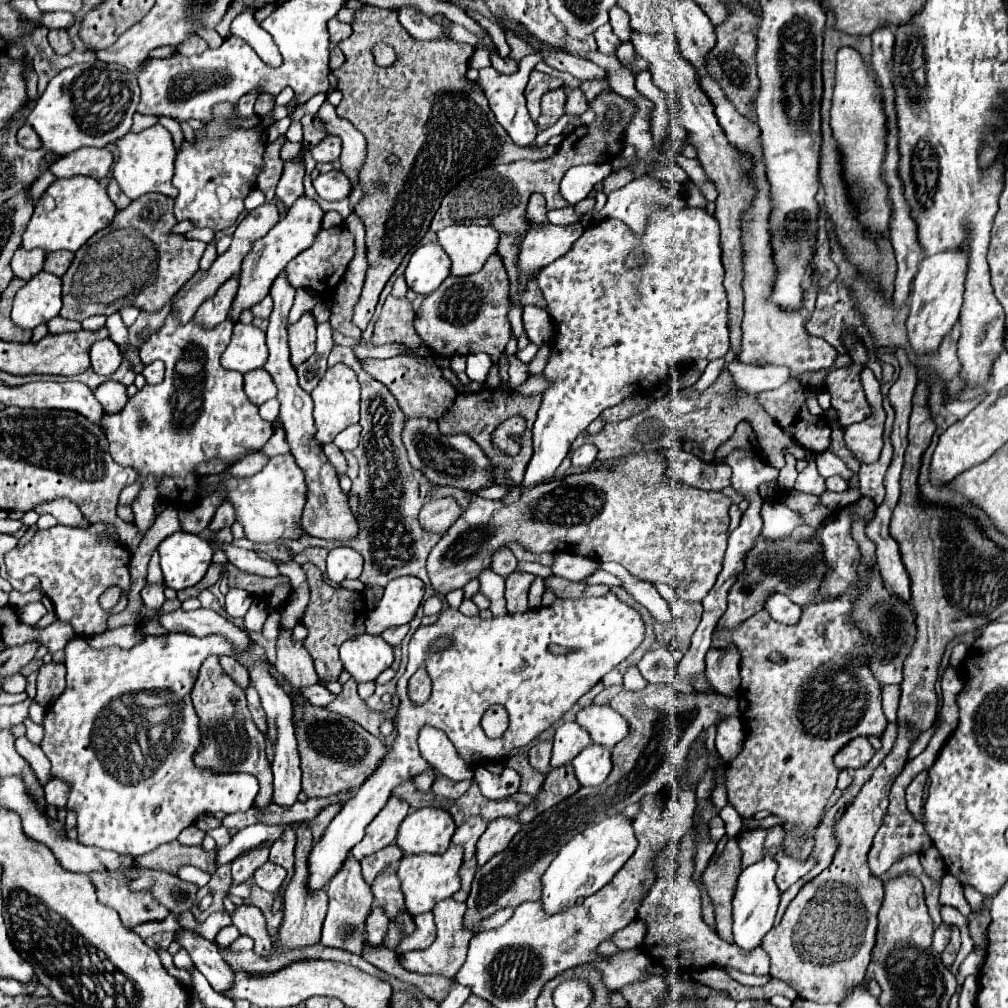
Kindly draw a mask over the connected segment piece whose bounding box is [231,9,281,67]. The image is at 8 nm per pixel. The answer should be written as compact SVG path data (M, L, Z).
M251 9L251 13L243 13L243 15L235 17L235 21L231 23L231 35L247 41L267 65L279 67L281 53L279 53L277 45L273 43L271 35L255 21L253 15L255 15L255 9Z

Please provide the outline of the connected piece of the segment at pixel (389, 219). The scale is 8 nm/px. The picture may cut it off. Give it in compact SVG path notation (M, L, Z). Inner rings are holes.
M371 5L355 11L353 35L347 41L341 41L339 49L345 55L345 63L333 71L339 79L339 91L343 93L337 115L347 119L367 139L367 165L363 165L363 187L367 191L367 197L355 211L367 229L369 269L361 299L355 305L353 315L353 323L359 329L365 329L375 313L375 305L385 283L395 273L403 257L425 237L425 233L429 231L429 223L449 189L453 189L463 177L489 165L511 163L517 159L547 159L557 151L557 147L515 145L511 137L507 137L505 129L495 121L495 115L489 109L483 91L475 83L465 79L467 59L475 49L471 49L471 45L457 45L455 41L415 41L413 37L407 37L405 29L399 25L397 11L377 9ZM375 43L387 43L397 51L397 61L391 67L377 67L373 63L371 47ZM387 155L399 155L401 161L397 165L389 165L385 161ZM375 181L383 181L383 189L375 189Z

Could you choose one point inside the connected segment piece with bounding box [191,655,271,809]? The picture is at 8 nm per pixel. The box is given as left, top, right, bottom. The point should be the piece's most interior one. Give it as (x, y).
(230, 742)

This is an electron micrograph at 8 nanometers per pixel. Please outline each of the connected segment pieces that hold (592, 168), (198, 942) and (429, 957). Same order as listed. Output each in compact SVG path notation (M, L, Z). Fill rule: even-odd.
M589 163L589 165L577 165L571 167L569 173L565 173L560 183L560 194L571 203L577 205L583 201L591 189L601 183L611 173L611 163Z
M193 931L181 933L179 935L179 943L181 943L183 949L189 951L193 963L207 977L209 985L217 993L225 993L225 991L229 991L233 987L235 973L225 963L225 959L219 953L219 947L215 943L207 941L205 937L201 937L201 935L193 933Z
M443 899L443 901L439 901L439 905L433 907L431 913L433 913L435 925L437 925L437 939L433 941L431 947L423 949L423 951L409 951L409 953L401 955L399 963L401 963L401 967L405 967L411 973L445 975L449 979L455 979L455 973L459 971L459 965L463 965L463 961L465 961L465 951L467 951L469 939L473 937L471 931L463 929L465 903L453 901L453 899Z

